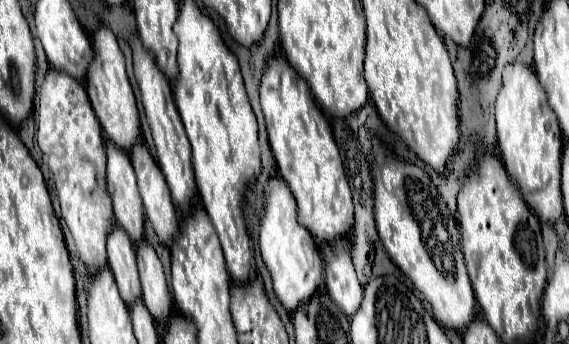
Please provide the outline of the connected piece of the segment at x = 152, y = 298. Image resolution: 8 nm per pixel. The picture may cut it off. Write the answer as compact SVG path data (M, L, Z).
M145 240L135 250L137 250L137 266L141 276L141 290L143 290L141 300L145 302L155 324L163 324L171 314L173 298L163 274L161 260L157 258L153 246L147 244Z

